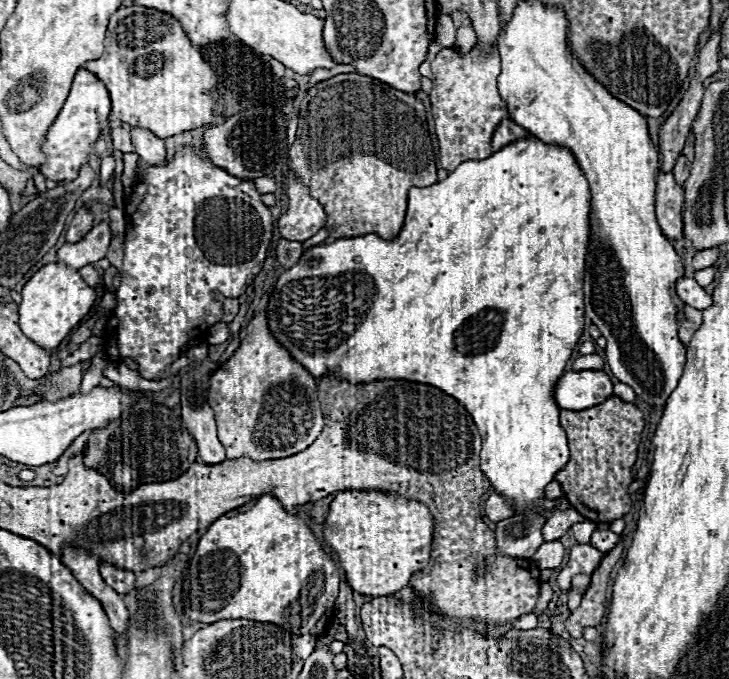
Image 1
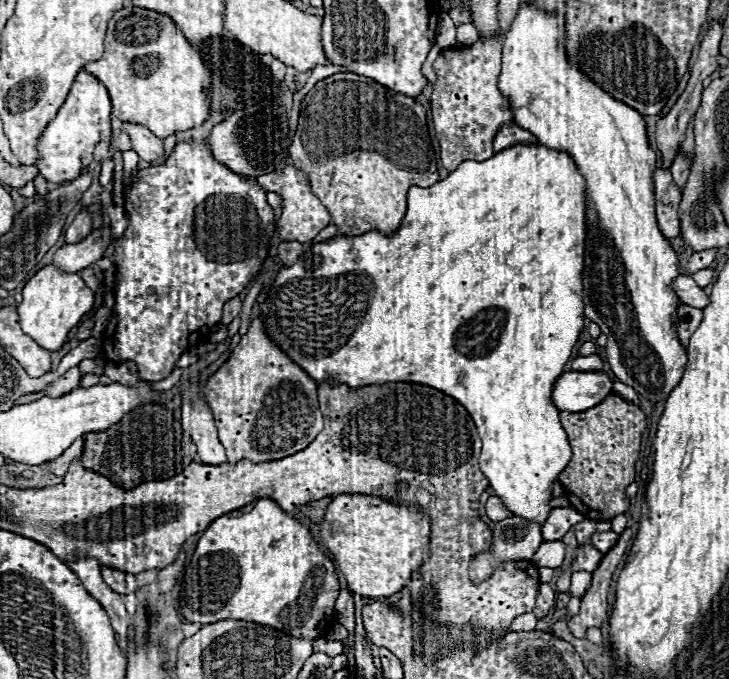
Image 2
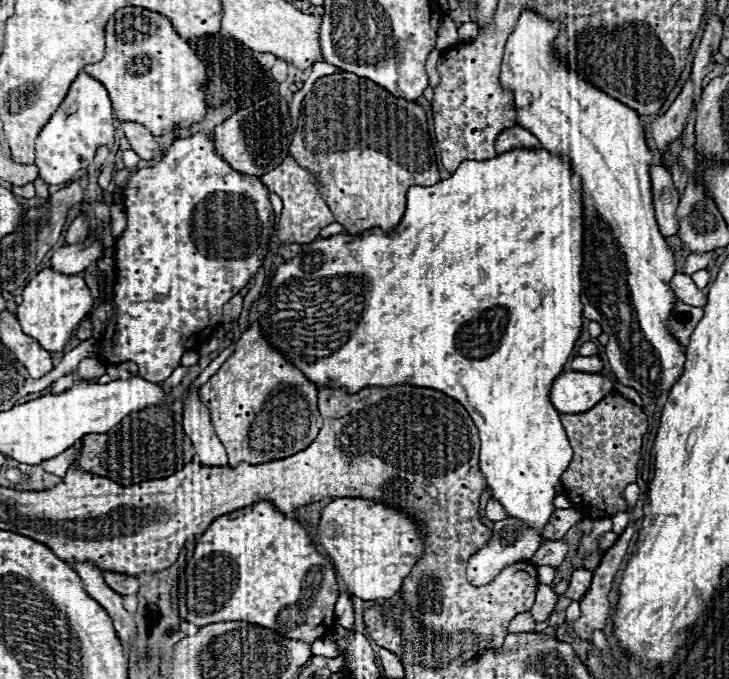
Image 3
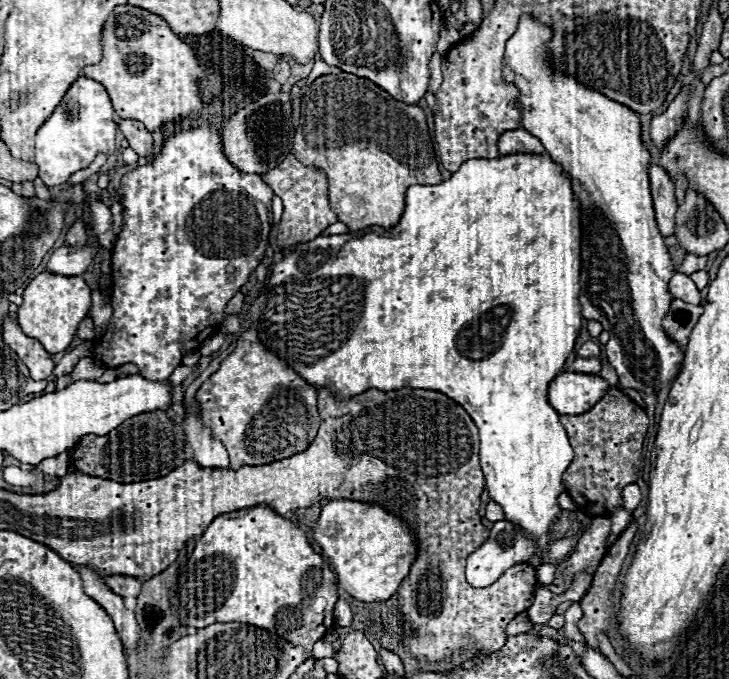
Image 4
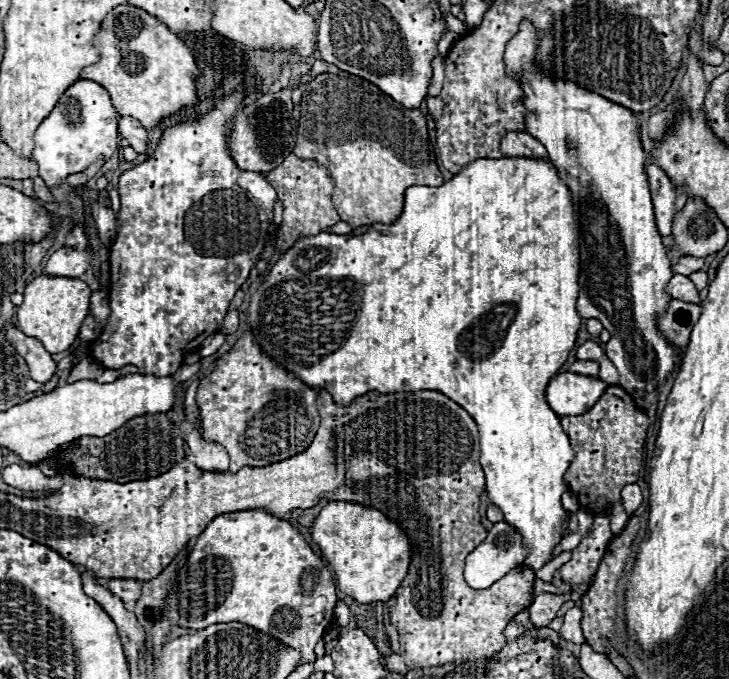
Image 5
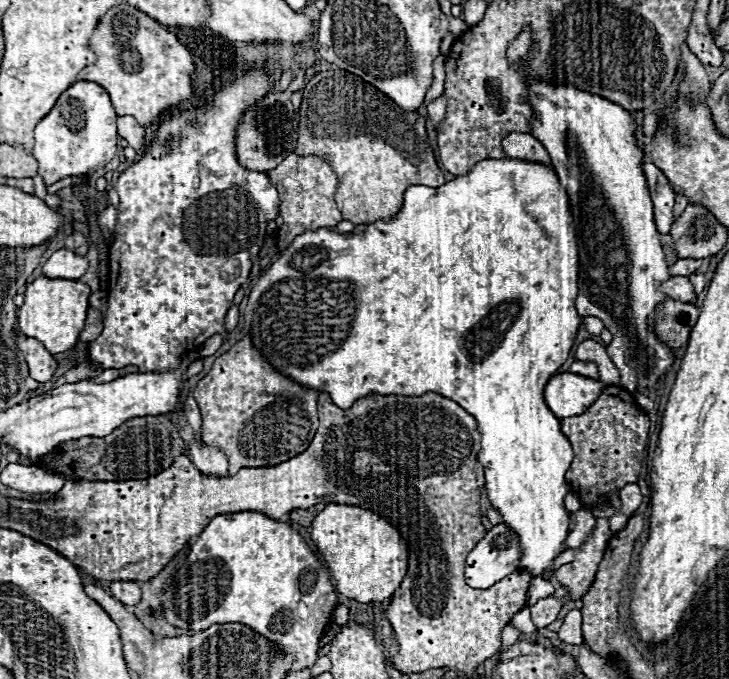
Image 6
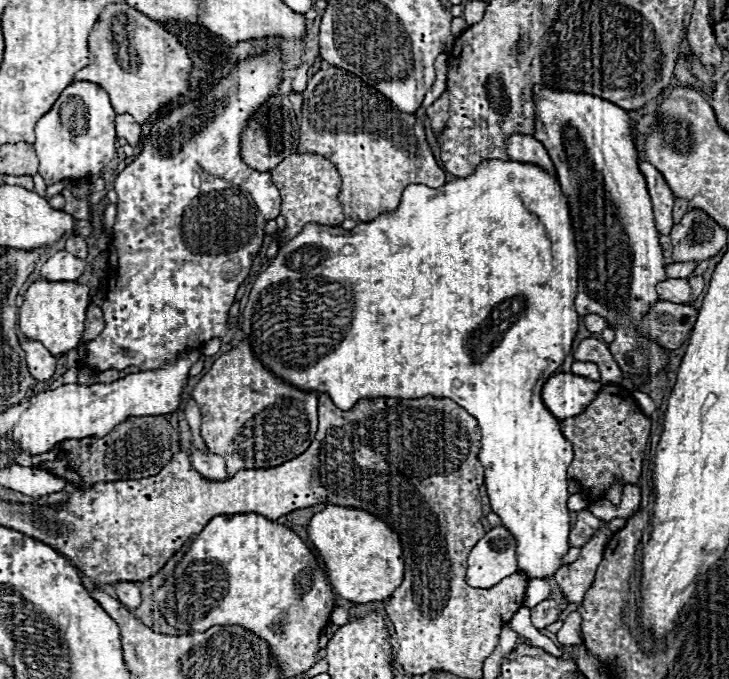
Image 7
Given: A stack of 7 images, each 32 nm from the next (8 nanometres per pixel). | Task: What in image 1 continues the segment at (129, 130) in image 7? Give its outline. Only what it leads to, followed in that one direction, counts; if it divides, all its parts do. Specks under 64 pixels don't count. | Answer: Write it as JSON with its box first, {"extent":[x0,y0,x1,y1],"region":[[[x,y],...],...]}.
{"extent":[128,126,166,166],"region":[[[128,126],[128,130],[130,130],[132,142],[134,142],[134,148],[144,162],[148,162],[150,166],[162,166],[166,162],[166,146],[164,146],[162,138],[154,136],[146,128]]]}

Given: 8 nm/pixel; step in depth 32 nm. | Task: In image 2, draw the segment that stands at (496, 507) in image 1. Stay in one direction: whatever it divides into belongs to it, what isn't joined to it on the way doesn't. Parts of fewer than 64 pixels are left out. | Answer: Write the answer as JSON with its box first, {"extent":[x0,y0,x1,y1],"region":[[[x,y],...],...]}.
{"extent":[486,496,512,522],"region":[[[490,496],[490,500],[486,502],[486,516],[488,516],[492,522],[500,522],[500,520],[504,520],[504,518],[510,518],[512,514],[506,510],[506,506],[502,504],[500,498]]]}

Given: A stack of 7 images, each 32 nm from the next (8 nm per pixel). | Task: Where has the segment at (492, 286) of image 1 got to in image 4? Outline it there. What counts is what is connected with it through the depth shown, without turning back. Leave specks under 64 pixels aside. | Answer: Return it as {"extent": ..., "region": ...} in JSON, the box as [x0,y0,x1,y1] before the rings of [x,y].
{"extent":[250,154,582,568],"region":[[[508,154],[492,160],[468,160],[460,166],[456,174],[452,174],[450,180],[444,180],[438,186],[410,186],[406,192],[404,214],[398,224],[388,230],[382,230],[382,226],[368,226],[350,234],[320,234],[314,240],[296,244],[296,248],[272,268],[266,286],[262,286],[262,290],[254,296],[250,306],[250,326],[256,328],[260,342],[290,368],[294,368],[308,384],[312,384],[314,388],[328,388],[342,400],[358,396],[368,388],[378,388],[382,392],[400,388],[424,388],[438,390],[456,400],[472,416],[480,430],[480,466],[486,476],[490,500],[502,506],[508,522],[518,524],[524,534],[534,540],[536,550],[526,560],[526,564],[538,568],[542,564],[542,552],[552,542],[556,542],[550,532],[562,512],[562,508],[558,506],[558,496],[566,490],[562,484],[562,474],[574,458],[566,430],[560,424],[560,416],[548,404],[548,384],[552,382],[552,378],[558,376],[568,354],[574,350],[574,342],[582,326],[578,280],[580,212],[570,180],[562,174],[560,166],[550,160],[548,154]]]}

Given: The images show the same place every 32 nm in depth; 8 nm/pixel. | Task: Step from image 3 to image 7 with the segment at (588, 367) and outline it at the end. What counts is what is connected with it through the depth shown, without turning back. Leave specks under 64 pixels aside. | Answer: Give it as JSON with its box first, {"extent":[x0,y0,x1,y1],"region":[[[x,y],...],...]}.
{"extent":[572,362,600,380],"region":[[[574,362],[572,364],[572,374],[576,376],[584,376],[588,380],[600,380],[600,370],[598,370],[598,364],[594,362]]]}

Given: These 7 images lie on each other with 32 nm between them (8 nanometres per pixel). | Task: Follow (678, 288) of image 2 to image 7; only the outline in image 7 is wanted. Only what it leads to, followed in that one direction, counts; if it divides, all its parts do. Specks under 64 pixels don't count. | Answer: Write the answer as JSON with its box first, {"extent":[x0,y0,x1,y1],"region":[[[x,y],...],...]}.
{"extent":[656,278,690,304],"region":[[[668,278],[656,284],[656,294],[660,300],[672,300],[674,304],[680,304],[690,298],[690,286],[686,278]]]}

